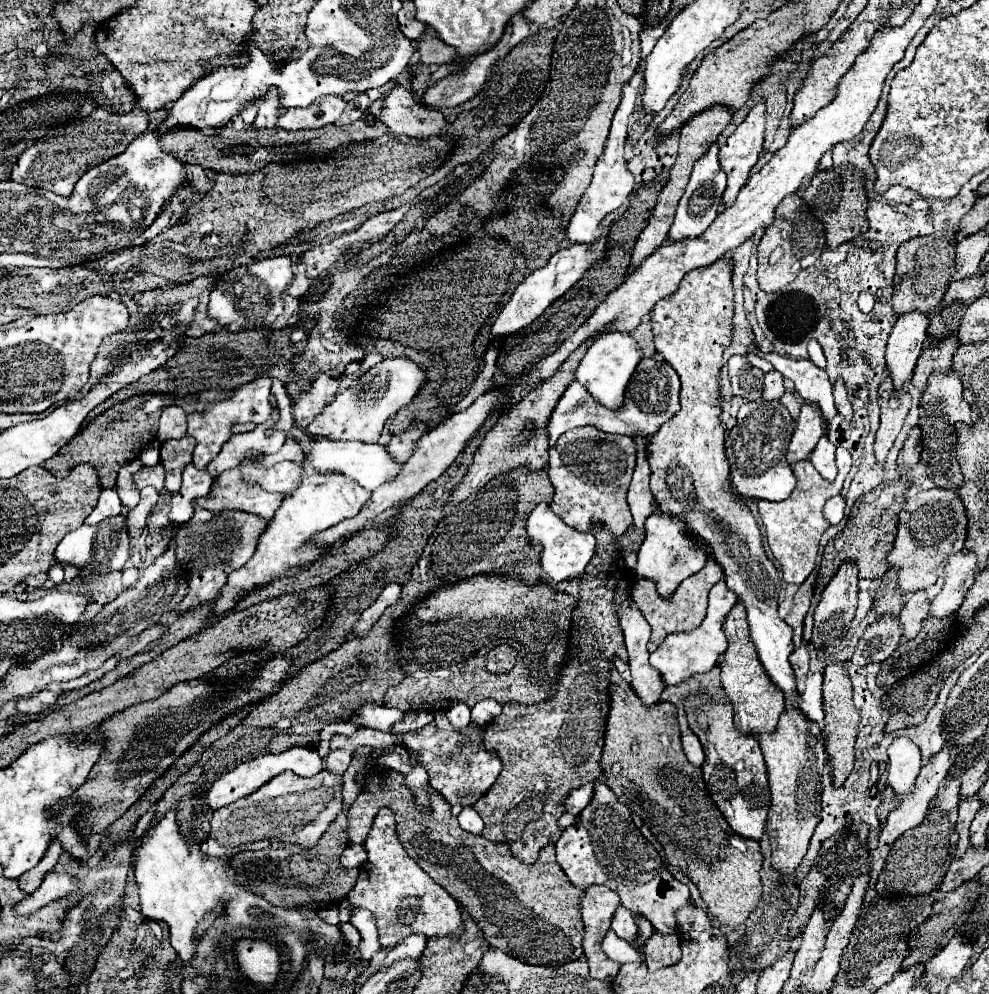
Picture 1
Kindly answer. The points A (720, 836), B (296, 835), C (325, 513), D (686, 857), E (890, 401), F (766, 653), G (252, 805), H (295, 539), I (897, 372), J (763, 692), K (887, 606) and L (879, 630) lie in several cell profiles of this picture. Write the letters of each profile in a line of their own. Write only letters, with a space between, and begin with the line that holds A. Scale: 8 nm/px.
A D
B G
C H
E
F
I
J
K
L

